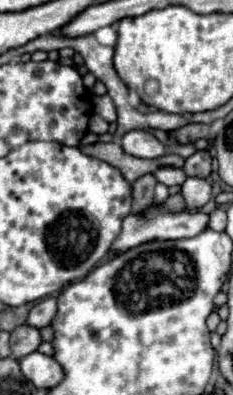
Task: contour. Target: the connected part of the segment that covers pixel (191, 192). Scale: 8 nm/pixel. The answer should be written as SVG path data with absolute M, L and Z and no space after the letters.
M187 178L181 186L181 194L187 202L187 208L201 208L211 200L211 184L201 178Z

